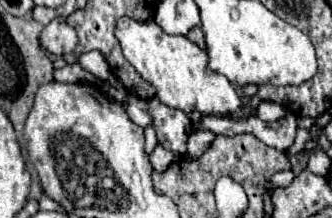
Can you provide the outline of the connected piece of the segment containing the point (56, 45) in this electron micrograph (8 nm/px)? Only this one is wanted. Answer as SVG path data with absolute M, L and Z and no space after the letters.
M55 18L41 30L39 44L55 56L67 56L77 46L77 32L63 18Z

